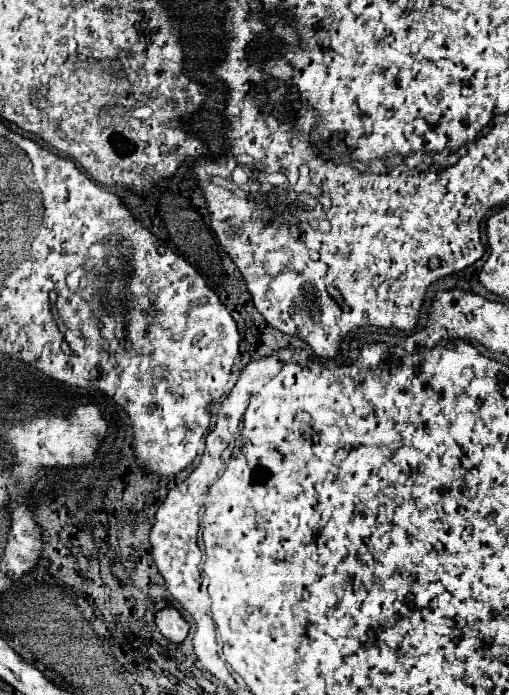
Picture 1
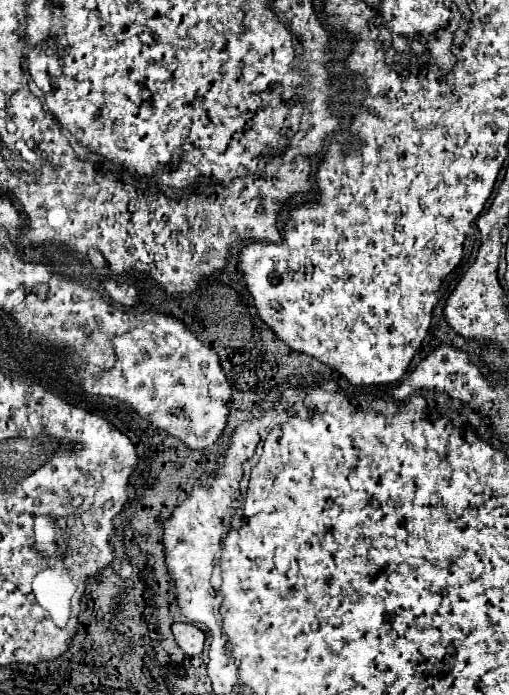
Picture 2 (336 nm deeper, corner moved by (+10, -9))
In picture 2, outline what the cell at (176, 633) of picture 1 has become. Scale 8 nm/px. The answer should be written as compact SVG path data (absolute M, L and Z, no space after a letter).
M173 624L173 636L185 654L201 654L205 646L205 632L193 624Z

